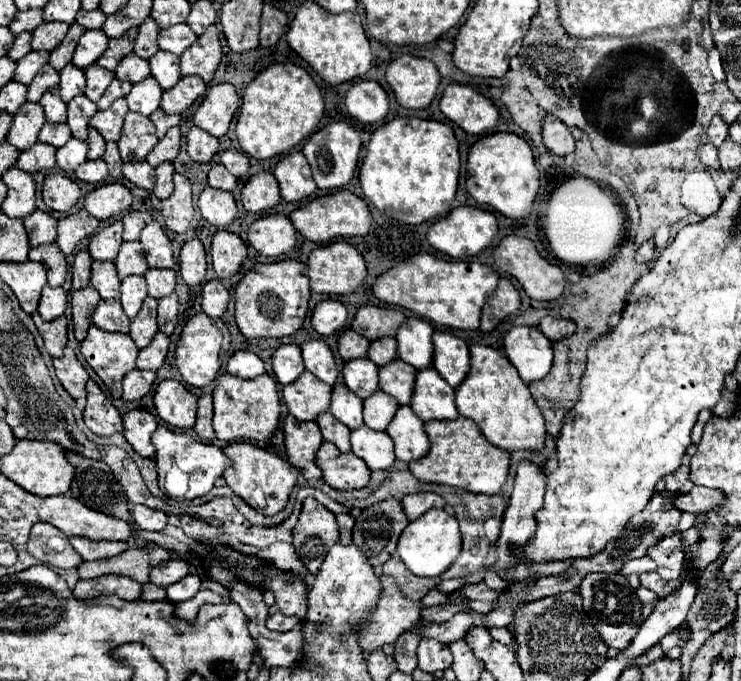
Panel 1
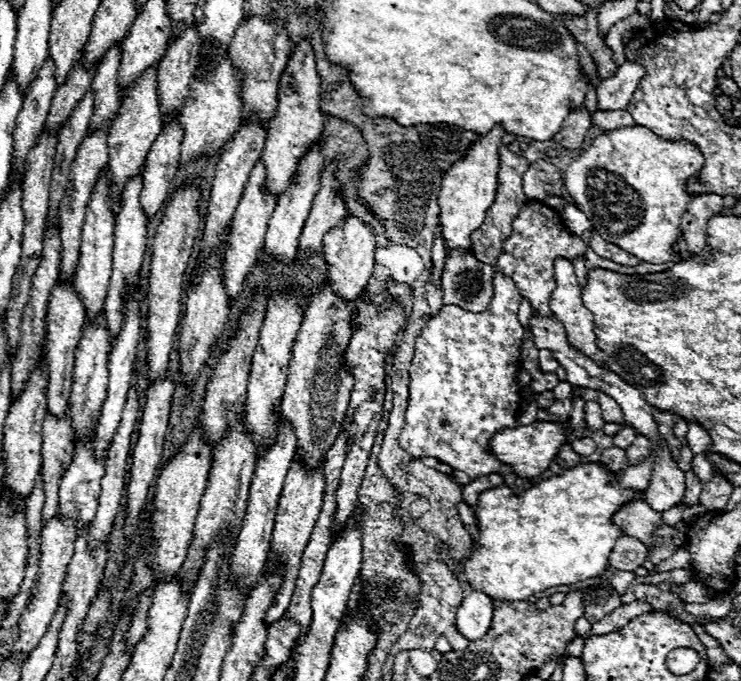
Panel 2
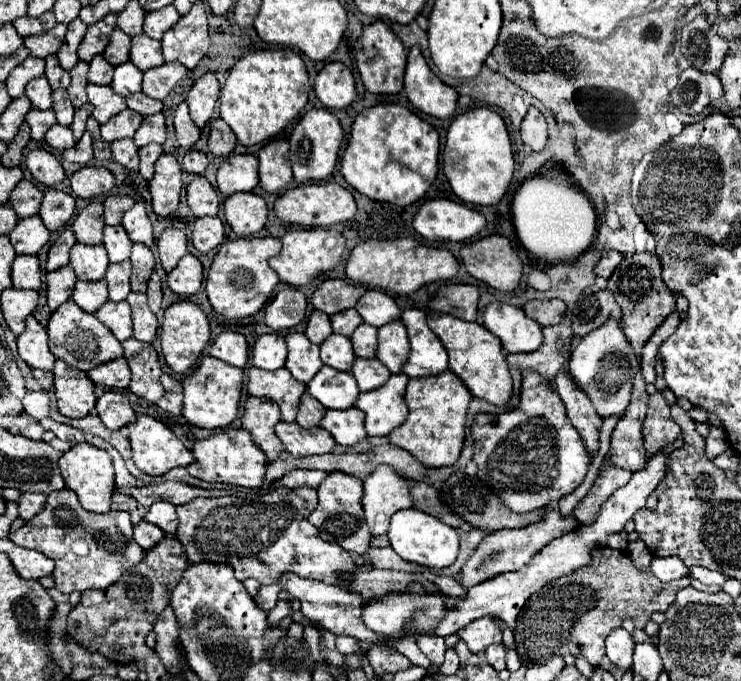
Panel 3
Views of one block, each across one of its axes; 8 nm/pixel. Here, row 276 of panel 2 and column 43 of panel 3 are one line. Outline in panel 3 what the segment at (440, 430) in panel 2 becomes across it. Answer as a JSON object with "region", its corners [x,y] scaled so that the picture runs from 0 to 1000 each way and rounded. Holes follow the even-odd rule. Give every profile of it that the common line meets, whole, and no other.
{"region":[[[27,728],[24,755],[32,764],[43,764],[49,755],[54,755],[62,743],[62,728]]]}

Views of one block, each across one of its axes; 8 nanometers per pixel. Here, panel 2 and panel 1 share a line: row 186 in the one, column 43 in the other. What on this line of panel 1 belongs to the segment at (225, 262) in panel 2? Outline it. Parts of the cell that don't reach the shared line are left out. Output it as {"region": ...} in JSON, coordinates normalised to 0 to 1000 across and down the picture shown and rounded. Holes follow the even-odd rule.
{"region":[[[57,358],[54,364],[40,364],[38,382],[49,382],[62,394],[65,417],[70,423],[84,420],[92,394],[89,394],[89,379],[86,379],[86,373],[81,370],[81,364],[76,358],[65,358],[65,361]]]}

